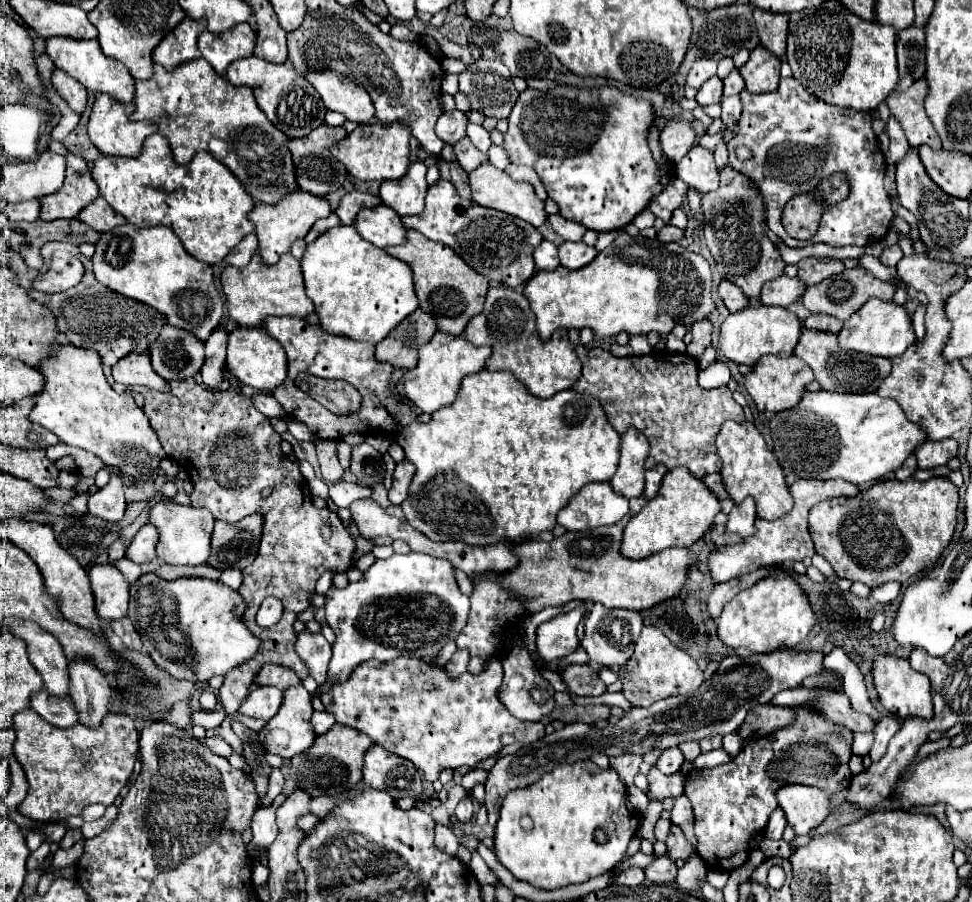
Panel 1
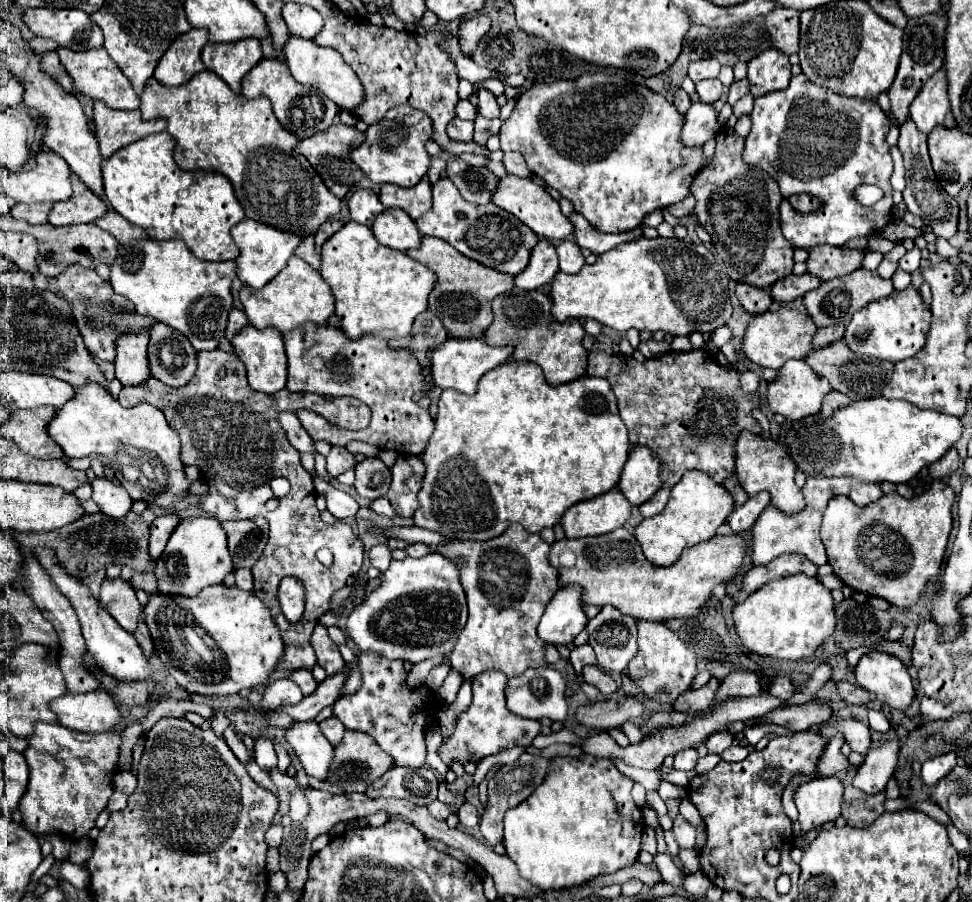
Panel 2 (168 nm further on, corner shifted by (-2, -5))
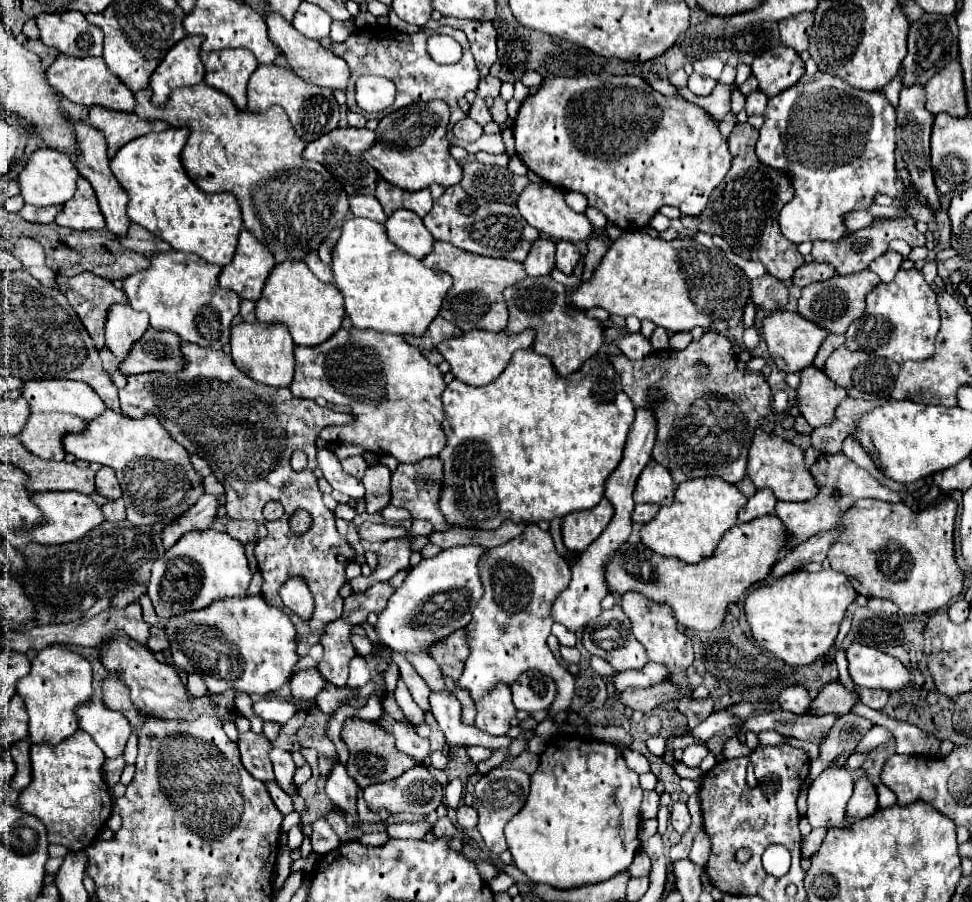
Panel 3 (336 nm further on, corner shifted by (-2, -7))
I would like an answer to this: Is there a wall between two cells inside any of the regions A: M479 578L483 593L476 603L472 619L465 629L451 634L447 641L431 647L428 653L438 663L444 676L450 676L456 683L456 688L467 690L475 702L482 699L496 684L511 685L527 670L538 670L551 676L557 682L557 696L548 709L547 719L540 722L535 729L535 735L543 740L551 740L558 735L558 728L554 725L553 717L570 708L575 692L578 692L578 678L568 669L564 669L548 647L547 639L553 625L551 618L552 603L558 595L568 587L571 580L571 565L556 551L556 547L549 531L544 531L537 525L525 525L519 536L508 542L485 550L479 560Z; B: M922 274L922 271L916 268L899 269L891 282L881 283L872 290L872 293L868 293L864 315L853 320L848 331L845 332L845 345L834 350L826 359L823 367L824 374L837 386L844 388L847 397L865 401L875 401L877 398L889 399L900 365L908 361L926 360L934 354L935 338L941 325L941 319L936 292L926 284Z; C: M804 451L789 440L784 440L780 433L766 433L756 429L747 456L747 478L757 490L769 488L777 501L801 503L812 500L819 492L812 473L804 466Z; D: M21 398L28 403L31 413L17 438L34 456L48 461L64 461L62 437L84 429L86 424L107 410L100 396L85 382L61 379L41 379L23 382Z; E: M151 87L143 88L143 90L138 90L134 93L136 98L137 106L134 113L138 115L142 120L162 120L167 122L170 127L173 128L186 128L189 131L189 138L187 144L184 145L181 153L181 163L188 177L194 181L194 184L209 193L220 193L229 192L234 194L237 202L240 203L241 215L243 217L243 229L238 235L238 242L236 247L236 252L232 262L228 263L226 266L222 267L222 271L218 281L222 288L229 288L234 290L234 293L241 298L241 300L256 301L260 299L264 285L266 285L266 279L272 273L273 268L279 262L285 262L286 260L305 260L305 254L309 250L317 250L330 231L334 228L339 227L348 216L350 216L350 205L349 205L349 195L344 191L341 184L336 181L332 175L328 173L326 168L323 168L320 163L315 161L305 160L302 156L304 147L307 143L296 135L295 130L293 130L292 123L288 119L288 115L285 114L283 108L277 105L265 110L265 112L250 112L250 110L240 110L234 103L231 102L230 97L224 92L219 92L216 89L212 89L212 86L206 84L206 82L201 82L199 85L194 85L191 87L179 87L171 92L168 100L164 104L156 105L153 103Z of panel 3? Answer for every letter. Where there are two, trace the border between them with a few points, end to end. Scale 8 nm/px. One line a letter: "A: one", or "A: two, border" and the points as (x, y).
A: two, border (465, 629), (464, 641), (468, 646), (468, 655), (461, 673), (455, 681)
B: two, border (845, 344), (850, 350), (864, 351), (879, 357), (889, 358), (899, 365)
C: one
D: two, border (31, 413), (49, 411), (72, 413), (82, 417), (87, 422)
E: two, border (243, 229), (247, 229), (274, 256), (276, 263)

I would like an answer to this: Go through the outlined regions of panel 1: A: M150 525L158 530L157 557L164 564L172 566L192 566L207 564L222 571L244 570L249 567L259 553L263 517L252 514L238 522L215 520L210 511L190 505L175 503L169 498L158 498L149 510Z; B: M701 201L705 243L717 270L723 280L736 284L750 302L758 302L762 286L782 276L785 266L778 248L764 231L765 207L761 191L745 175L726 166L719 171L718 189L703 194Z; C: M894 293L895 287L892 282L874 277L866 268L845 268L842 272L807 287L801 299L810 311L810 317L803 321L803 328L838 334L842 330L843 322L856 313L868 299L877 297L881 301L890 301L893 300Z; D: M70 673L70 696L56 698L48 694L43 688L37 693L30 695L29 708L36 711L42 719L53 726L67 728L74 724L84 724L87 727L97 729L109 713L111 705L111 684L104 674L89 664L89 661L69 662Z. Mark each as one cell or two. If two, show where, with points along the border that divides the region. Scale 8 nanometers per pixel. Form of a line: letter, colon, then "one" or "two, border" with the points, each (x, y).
A: two, border (215, 520), (210, 535), (207, 563)
B: one
C: two, border (810, 314), (829, 314), (842, 322)
D: two, border (70, 696), (70, 700), (75, 708), (77, 723)

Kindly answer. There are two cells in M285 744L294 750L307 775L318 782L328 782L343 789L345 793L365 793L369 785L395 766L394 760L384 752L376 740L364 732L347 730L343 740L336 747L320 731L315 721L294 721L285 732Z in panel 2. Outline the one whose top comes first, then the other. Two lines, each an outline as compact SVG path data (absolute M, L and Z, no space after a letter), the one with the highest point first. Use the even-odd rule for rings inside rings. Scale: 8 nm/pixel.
M294 721L285 732L285 744L294 750L307 775L326 782L333 764L333 748L315 721Z
M347 730L343 740L333 748L333 764L327 782L343 789L345 793L365 793L369 785L395 766L394 760L384 752L376 740L364 732Z

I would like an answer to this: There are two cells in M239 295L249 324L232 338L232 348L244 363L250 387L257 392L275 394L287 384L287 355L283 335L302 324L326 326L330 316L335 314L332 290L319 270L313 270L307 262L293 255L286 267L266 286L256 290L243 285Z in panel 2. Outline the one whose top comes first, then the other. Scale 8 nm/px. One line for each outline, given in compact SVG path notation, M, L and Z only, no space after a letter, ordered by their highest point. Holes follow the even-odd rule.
M295 255L288 259L286 267L266 286L256 290L243 285L239 295L251 326L258 330L272 327L283 335L302 324L326 326L330 316L335 314L335 299L329 284L325 283L319 270L313 270L307 262Z
M249 323L244 326L231 340L235 355L244 363L248 383L253 390L275 394L284 389L287 384L287 355L285 351L283 334L275 328L258 330Z

